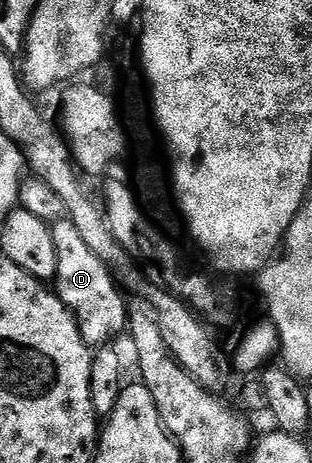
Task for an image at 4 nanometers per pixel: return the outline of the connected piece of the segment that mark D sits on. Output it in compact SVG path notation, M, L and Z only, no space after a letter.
M69 219L52 222L55 255L57 256L57 276L55 292L77 319L77 327L83 339L91 347L105 347L117 332L127 325L126 298L115 284L112 272L83 243Z

